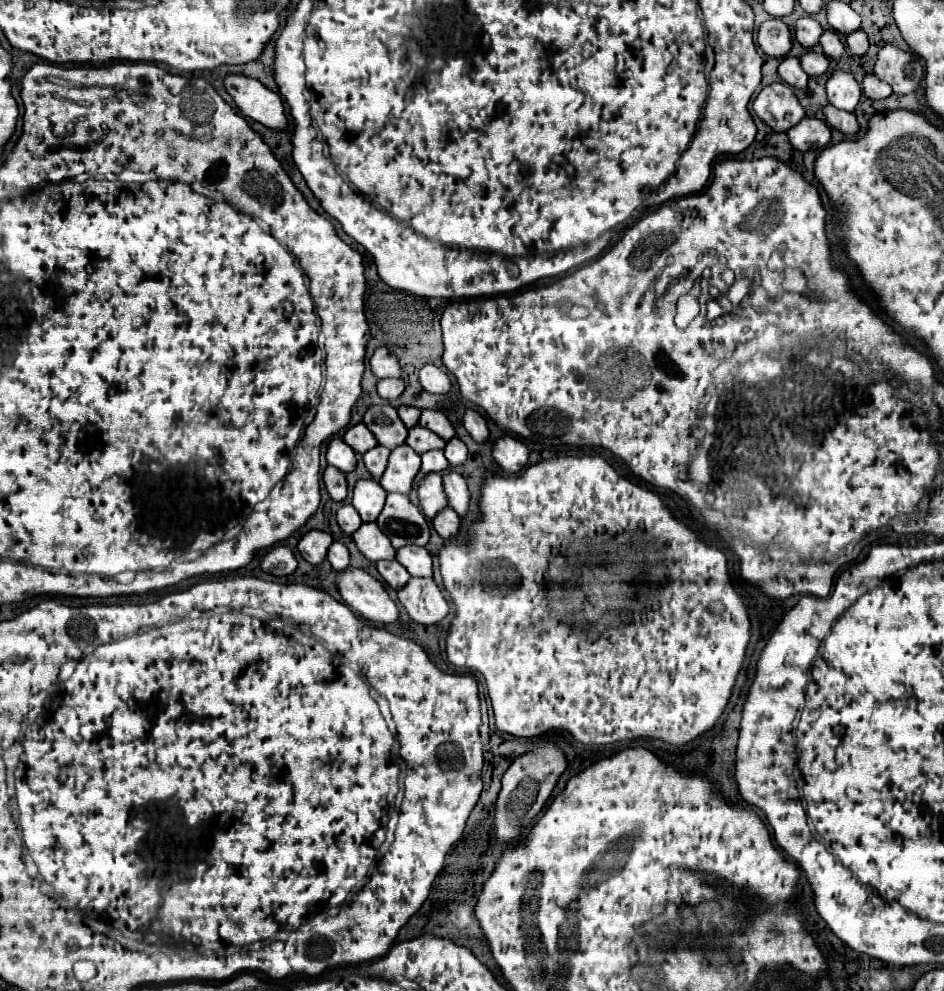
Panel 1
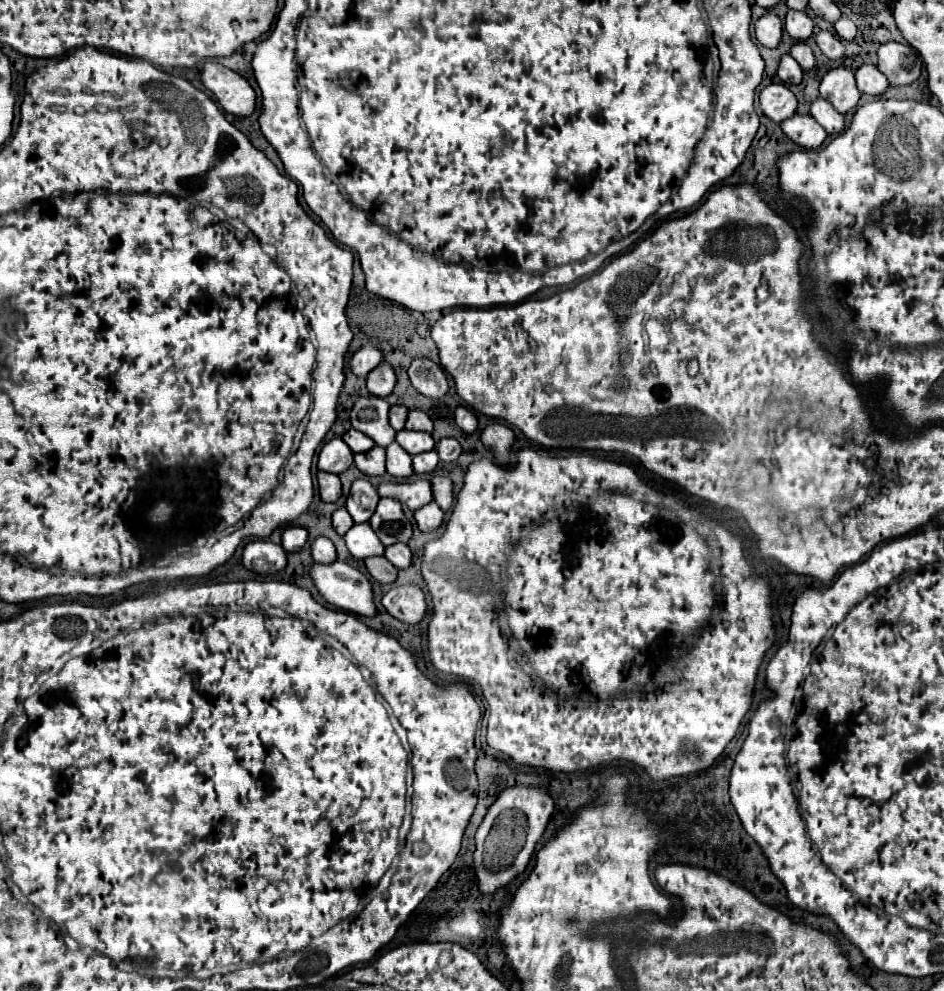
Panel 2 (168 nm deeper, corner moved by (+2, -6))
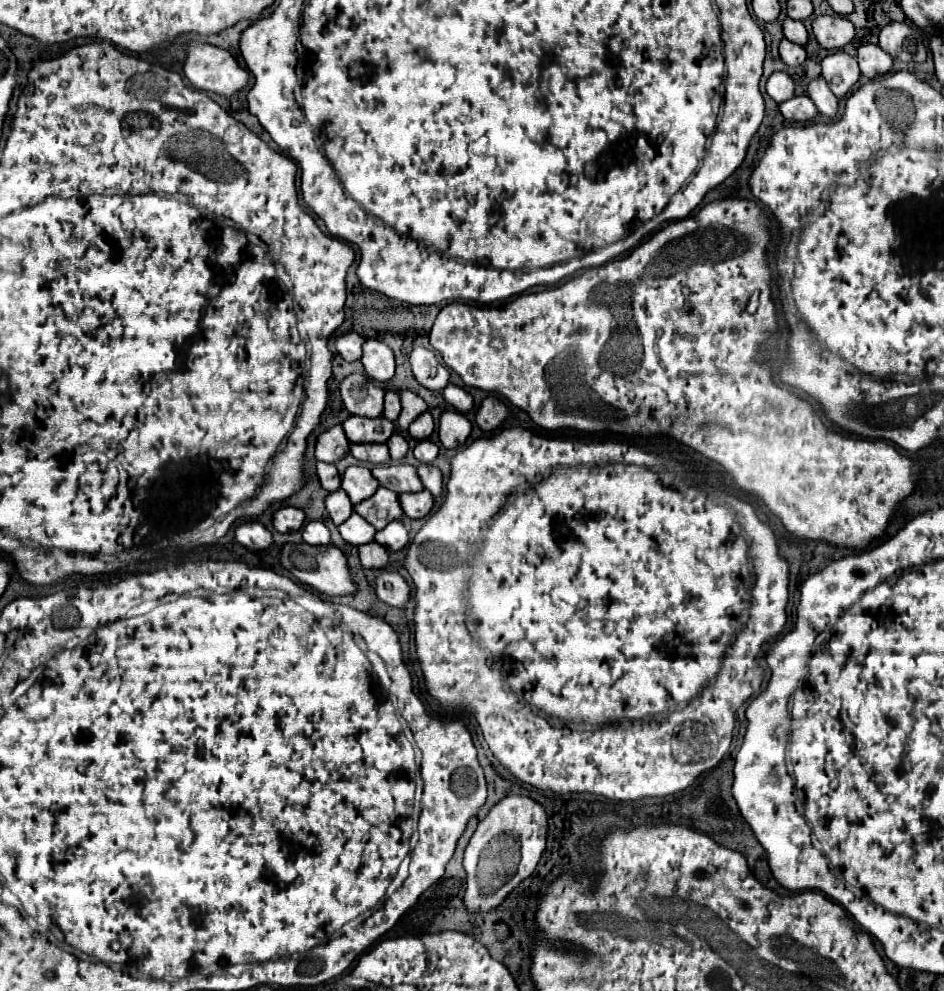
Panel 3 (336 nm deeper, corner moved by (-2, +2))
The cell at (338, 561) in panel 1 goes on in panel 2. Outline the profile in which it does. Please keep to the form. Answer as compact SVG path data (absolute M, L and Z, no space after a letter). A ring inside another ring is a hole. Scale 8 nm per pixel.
M315 538L311 544L311 554L313 554L313 560L319 564L331 564L337 560L335 546L329 538Z

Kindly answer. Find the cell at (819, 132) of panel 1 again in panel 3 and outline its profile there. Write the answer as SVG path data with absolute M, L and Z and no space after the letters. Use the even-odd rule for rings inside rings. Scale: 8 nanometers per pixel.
M793 96L785 102L781 102L779 110L789 122L809 122L817 114L815 104L807 96Z

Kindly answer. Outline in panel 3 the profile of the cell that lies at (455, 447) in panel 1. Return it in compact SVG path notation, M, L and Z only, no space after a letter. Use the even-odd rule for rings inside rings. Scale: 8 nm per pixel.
M445 410L439 418L439 440L445 448L459 448L471 434L471 422L457 410Z

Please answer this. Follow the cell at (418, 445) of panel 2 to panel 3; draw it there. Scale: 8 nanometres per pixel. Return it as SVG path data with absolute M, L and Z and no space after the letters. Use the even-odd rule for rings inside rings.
M429 410L415 418L415 422L409 426L409 434L415 440L425 440L425 438L429 438L433 434L433 418L431 418Z

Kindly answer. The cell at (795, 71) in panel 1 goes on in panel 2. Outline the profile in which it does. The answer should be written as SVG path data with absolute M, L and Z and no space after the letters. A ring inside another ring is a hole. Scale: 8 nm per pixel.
M785 54L783 58L781 58L781 62L779 62L779 70L777 70L777 76L781 78L781 82L783 84L799 84L801 80L803 80L803 70L801 70L801 66L789 56L789 54Z

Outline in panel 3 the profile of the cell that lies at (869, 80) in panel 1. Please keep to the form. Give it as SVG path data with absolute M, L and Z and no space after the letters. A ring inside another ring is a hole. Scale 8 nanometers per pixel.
M861 44L857 50L857 62L861 74L867 78L885 76L893 66L893 58L879 44Z

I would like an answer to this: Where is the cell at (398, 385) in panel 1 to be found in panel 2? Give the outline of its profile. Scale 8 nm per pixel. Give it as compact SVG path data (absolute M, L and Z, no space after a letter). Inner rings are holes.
M383 362L381 366L377 366L377 370L373 370L373 374L367 376L367 390L373 394L373 396L379 396L379 398L387 398L393 388L395 388L395 372L393 368Z

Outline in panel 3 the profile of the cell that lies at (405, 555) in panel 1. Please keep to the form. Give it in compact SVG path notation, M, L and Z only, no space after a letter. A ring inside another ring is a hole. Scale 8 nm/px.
M395 520L395 522L389 522L383 530L379 530L379 532L375 534L375 540L377 540L385 550L397 552L397 550L401 550L401 548L407 544L409 536L407 536L407 530L405 530L405 526L401 524L401 520Z

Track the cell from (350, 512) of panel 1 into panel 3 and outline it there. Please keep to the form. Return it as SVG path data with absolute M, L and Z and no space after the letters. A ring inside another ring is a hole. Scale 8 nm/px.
M341 488L335 490L335 492L331 492L325 498L325 508L327 508L327 512L329 512L329 516L331 516L331 520L333 520L335 526L339 526L341 522L345 522L351 516L351 512L353 512L353 504L349 502L349 496Z

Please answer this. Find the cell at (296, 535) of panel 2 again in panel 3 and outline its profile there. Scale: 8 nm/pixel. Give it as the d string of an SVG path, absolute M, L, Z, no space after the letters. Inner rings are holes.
M283 506L273 514L273 526L277 532L297 532L305 522L305 514L299 508Z

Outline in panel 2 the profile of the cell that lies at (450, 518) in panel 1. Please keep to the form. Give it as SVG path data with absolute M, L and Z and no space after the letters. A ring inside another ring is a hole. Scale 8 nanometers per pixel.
M431 502L431 504L427 504L427 506L423 506L421 510L415 512L415 522L417 522L419 530L431 532L431 530L437 530L443 524L443 516L445 516L443 510L435 502Z

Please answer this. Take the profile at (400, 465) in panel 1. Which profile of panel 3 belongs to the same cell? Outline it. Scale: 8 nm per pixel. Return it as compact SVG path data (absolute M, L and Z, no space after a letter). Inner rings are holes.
M395 432L395 434L393 434L393 436L391 436L391 438L389 438L385 444L389 446L391 460L401 460L401 458L407 454L407 450L409 450L405 436L401 436L399 432Z

